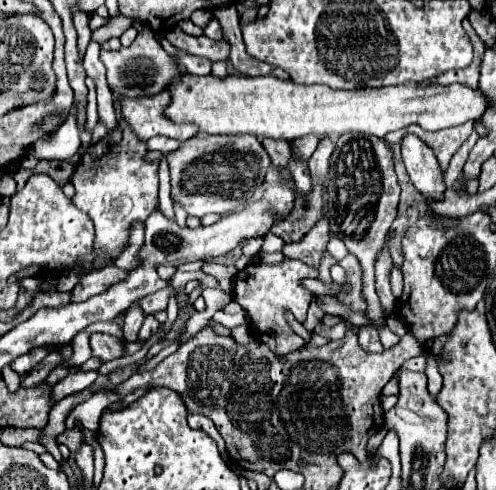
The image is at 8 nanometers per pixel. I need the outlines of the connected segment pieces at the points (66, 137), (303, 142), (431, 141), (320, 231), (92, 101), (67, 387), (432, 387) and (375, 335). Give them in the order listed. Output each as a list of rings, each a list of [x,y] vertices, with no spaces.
[[[75,104],[71,108],[71,114],[67,122],[57,130],[57,134],[47,142],[37,142],[31,152],[35,158],[47,158],[47,160],[67,160],[73,154],[79,152],[81,140],[79,140],[79,128],[77,128],[77,116],[75,116]]]
[[[311,134],[311,136],[307,136],[307,138],[297,138],[297,140],[293,142],[293,152],[299,154],[303,160],[307,160],[307,158],[315,152],[319,140],[321,140],[321,138],[315,136],[315,134]]]
[[[463,124],[463,126],[455,126],[455,128],[447,128],[447,130],[439,130],[439,132],[425,132],[419,126],[411,126],[407,128],[409,134],[415,134],[417,138],[421,138],[427,146],[431,146],[431,150],[435,152],[441,170],[447,170],[449,160],[453,158],[453,154],[457,152],[457,148],[469,138],[469,134],[473,132],[473,124]]]
[[[323,216],[299,242],[287,242],[281,250],[285,258],[297,258],[309,266],[319,268],[321,254],[329,240],[329,222]]]
[[[87,78],[87,88],[88,88],[88,96],[87,96],[88,104],[86,107],[87,122],[85,124],[85,128],[86,130],[89,130],[89,132],[92,133],[99,119],[96,90],[95,90],[95,84],[93,84],[93,78]]]
[[[98,371],[70,373],[58,382],[51,393],[51,399],[58,403],[62,399],[90,386],[99,376]]]
[[[431,360],[425,370],[427,370],[427,378],[429,378],[429,392],[435,396],[437,390],[441,388],[441,374],[439,374],[439,370],[437,370],[435,360]]]
[[[361,326],[359,346],[363,346],[363,350],[367,350],[367,352],[383,352],[383,346],[381,346],[381,342],[379,342],[379,332],[377,332],[377,328]]]

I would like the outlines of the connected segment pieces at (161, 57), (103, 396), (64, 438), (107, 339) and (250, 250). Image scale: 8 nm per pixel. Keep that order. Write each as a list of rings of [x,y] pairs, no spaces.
[[[151,30],[139,32],[135,42],[127,48],[121,48],[117,52],[101,50],[101,60],[107,68],[107,84],[111,94],[119,90],[119,94],[127,94],[129,98],[139,98],[139,94],[159,94],[167,90],[167,82],[171,82],[171,78],[179,78],[179,74],[183,74],[181,66],[175,66],[175,62],[171,62]]]
[[[101,390],[88,401],[77,405],[66,419],[66,429],[73,428],[75,420],[79,420],[84,428],[96,431],[104,410],[119,401],[119,397],[112,391]]]
[[[73,428],[73,430],[65,430],[59,438],[57,438],[59,444],[65,444],[71,452],[75,452],[81,444],[83,444],[83,434],[79,428]]]
[[[105,333],[91,334],[91,350],[93,356],[101,362],[117,359],[123,355],[124,341]]]
[[[251,238],[251,240],[243,242],[243,248],[241,248],[241,250],[243,250],[243,254],[245,254],[245,256],[253,258],[253,256],[257,256],[257,254],[259,254],[261,244],[263,244],[263,238]]]

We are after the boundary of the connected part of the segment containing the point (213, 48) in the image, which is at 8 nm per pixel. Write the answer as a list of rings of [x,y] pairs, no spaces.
[[[203,36],[203,58],[211,60],[211,62],[219,62],[225,60],[229,56],[229,44],[225,40],[209,40],[207,36]]]

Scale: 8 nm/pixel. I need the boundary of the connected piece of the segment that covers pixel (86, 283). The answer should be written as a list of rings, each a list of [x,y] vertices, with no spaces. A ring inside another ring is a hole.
[[[105,266],[99,272],[91,272],[83,276],[83,280],[73,288],[71,302],[83,302],[95,294],[103,294],[111,282],[119,282],[119,278],[127,278],[125,270],[119,270],[117,266]]]

